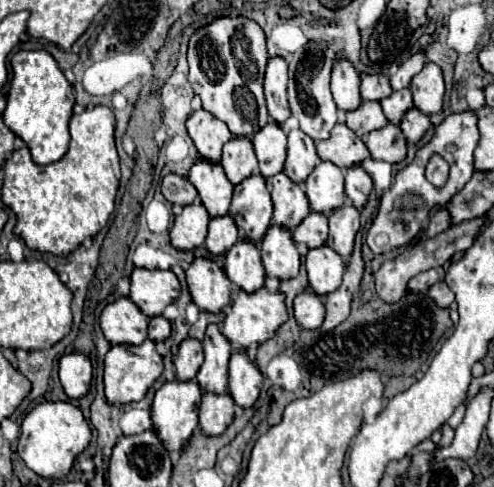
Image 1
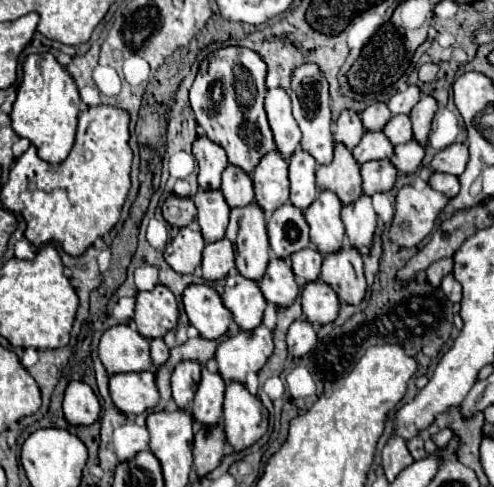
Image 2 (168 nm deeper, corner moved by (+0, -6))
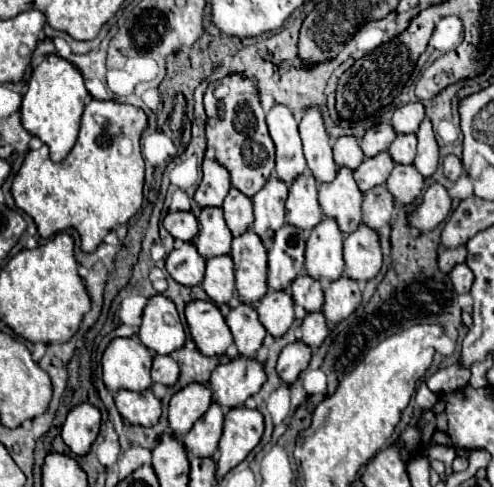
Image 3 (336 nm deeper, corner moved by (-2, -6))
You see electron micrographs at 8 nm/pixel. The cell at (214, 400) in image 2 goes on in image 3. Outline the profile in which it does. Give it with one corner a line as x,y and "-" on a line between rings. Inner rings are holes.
211,401
205,415
197,419
191,431
181,437
191,455
211,457
215,453
223,433
223,415
225,415
223,407
217,401

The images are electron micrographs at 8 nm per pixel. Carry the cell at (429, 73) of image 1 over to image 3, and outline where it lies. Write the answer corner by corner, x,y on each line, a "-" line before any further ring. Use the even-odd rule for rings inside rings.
427,117
419,125
417,139
419,139
419,145
417,145
417,157
415,157
413,165
417,167
417,171
423,177
431,177
439,163
439,147
437,147
433,129
431,129
431,121

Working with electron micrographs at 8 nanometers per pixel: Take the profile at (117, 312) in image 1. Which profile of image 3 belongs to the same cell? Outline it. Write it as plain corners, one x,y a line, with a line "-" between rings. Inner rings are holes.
115,337
101,357
103,383
111,391
149,389
153,385
151,361
153,353
137,337

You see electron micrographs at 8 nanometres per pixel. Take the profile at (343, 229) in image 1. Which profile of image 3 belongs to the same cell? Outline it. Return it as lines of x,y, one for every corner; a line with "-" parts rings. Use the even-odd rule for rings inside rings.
341,275
339,279
331,281
325,287
325,303
323,303
323,313
329,325
333,327
345,317
349,317
359,307
361,299
363,299
363,293
355,279

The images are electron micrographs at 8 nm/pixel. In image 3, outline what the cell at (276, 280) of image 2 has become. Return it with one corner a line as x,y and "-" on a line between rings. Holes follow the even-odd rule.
269,289
263,295
263,299
257,301
257,311
259,311
259,319
261,319
263,327
273,337
281,337
295,319
293,297
283,289
279,289
279,291

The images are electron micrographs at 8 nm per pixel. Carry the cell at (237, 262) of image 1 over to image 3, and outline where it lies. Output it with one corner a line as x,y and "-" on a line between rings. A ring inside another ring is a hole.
239,301
237,307
231,307
231,311
227,315
227,325
233,333
239,353
247,355
247,357
255,355
267,333
263,323
259,321
257,309
245,301

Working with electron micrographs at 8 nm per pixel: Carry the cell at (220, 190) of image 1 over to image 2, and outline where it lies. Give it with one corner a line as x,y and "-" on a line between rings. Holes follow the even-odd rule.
199,191
193,197
197,205
197,223
205,243
213,243
225,237
225,227
229,225
229,205
221,191

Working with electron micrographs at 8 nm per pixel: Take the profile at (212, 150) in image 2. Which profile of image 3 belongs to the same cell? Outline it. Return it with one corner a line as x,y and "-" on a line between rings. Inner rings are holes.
203,159
203,181
195,191
199,207
221,207
231,187
229,171
215,159

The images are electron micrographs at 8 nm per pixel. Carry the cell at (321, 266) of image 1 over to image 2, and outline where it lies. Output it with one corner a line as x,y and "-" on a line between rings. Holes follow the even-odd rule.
321,281
307,283
301,297
301,305
303,305
303,315
309,323
325,325
337,319
339,299
333,293
333,289

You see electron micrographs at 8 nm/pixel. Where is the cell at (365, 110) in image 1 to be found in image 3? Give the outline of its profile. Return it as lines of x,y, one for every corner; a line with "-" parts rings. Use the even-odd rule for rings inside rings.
381,151
379,155
375,157
369,157
369,159
363,159
363,163
355,169
355,181
357,181
357,187
361,191
367,191
375,185
383,185
387,181
387,175
391,173
391,167
393,167
393,159
387,151

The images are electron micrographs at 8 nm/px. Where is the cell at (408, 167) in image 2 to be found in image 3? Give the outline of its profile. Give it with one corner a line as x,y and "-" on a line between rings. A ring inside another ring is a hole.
395,163
389,179
387,179
387,189
393,193
397,205
405,207
409,205
423,189
423,175
415,169
415,165
401,165

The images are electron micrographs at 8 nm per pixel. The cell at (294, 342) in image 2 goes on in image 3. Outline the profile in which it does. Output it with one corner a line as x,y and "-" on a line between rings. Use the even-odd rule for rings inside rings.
303,341
289,343
281,351
281,357
277,363
277,373
285,383
291,385
299,377
299,373
309,367
309,361
311,361
311,349

